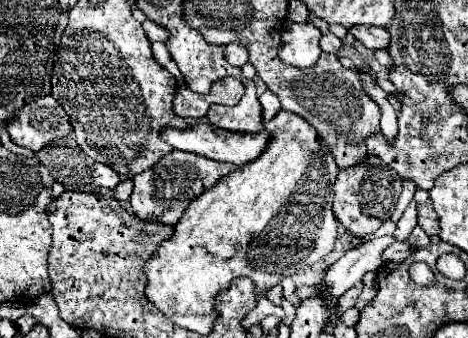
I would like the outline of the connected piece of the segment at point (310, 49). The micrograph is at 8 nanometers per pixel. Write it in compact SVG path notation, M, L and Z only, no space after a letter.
M287 22L283 28L283 44L279 46L279 58L297 68L313 66L321 54L319 38L321 32L311 22L309 24L295 24Z

